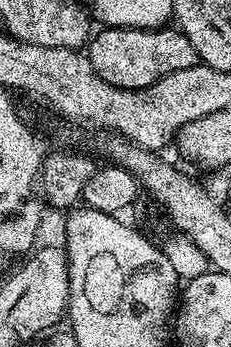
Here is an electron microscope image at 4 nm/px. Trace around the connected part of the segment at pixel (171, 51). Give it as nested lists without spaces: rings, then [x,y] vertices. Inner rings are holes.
[[[102,28],[102,31],[99,34],[97,31],[88,43],[88,57],[100,80],[125,90],[148,88],[156,84],[156,80],[172,72],[180,72],[180,68],[192,68],[200,62],[196,48],[192,48],[188,36],[184,36],[177,28]]]

